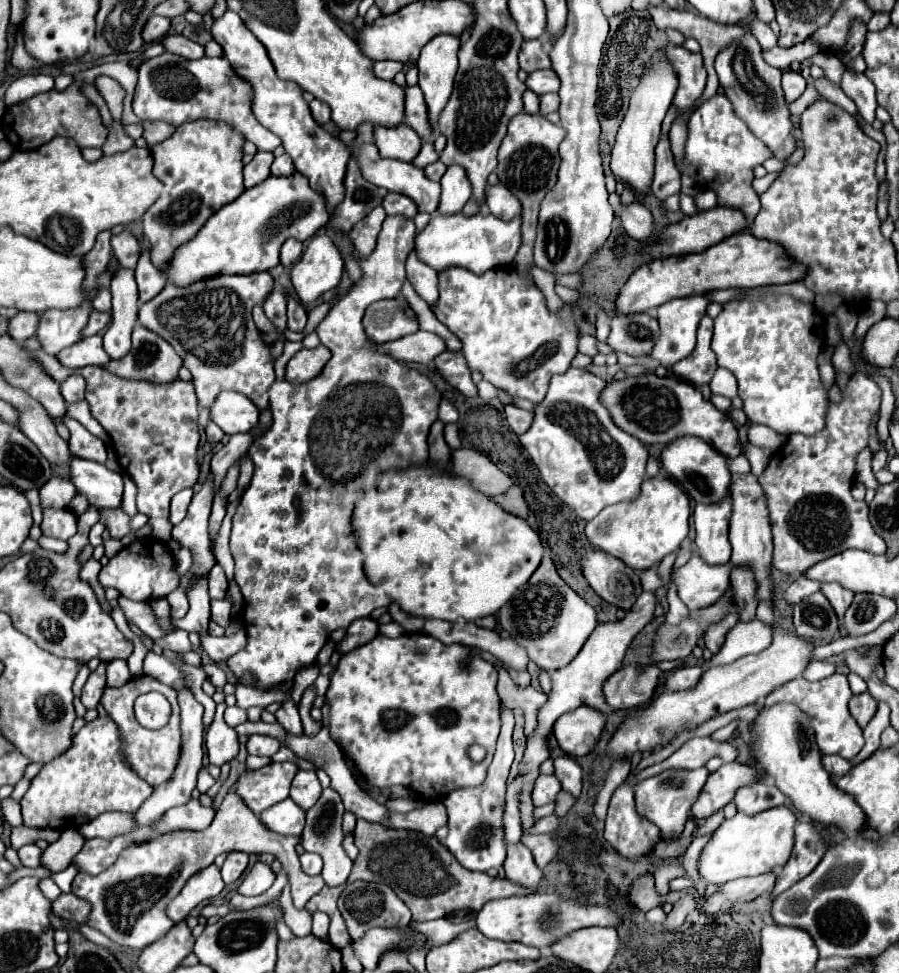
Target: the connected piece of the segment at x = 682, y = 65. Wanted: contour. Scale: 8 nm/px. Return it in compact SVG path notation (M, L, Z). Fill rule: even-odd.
M669 46L667 60L673 64L679 76L679 88L675 92L673 104L679 108L679 112L683 112L703 94L703 88L707 82L703 58L701 54L693 54L683 46Z

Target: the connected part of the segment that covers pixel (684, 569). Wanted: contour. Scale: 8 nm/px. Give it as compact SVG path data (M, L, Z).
M693 552L691 560L685 566L675 568L671 576L681 602L689 610L699 610L711 606L721 598L721 594L729 586L729 572L731 564L709 566L699 558L697 552Z

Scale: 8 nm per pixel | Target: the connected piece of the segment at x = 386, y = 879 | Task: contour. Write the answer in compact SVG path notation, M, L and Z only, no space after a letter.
M357 820L353 838L359 854L353 860L349 880L387 884L405 902L405 906L409 906L415 922L451 916L457 910L479 912L481 906L489 900L529 894L529 890L515 886L505 878L491 878L485 872L465 870L457 862L457 858L443 844L439 844L437 838L433 838L431 846L431 842L423 834L411 830L383 828L365 820Z

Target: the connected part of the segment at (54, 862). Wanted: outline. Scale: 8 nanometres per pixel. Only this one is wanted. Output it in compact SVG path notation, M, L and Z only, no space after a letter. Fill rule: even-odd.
M63 830L61 838L47 846L41 854L41 864L49 870L65 870L81 850L85 838L77 830Z

